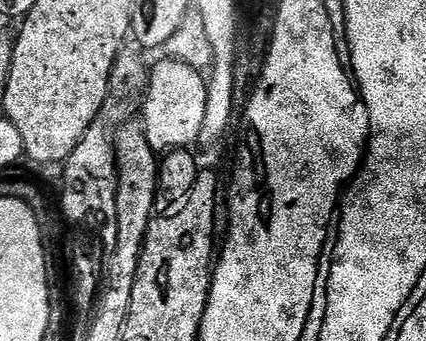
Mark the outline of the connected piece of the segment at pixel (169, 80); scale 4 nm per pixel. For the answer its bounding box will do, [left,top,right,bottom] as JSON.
[140,59,208,153]

